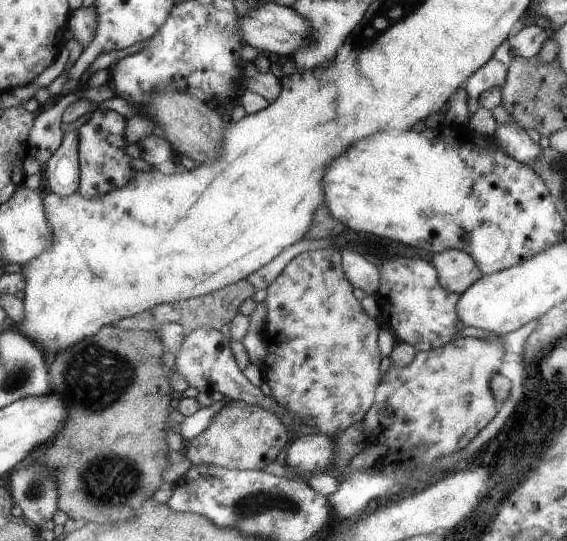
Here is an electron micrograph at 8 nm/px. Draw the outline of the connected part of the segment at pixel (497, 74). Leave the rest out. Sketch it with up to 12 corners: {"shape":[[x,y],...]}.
{"shape":[[490,58],[465,83],[470,111],[478,95],[503,87],[507,69]]}

